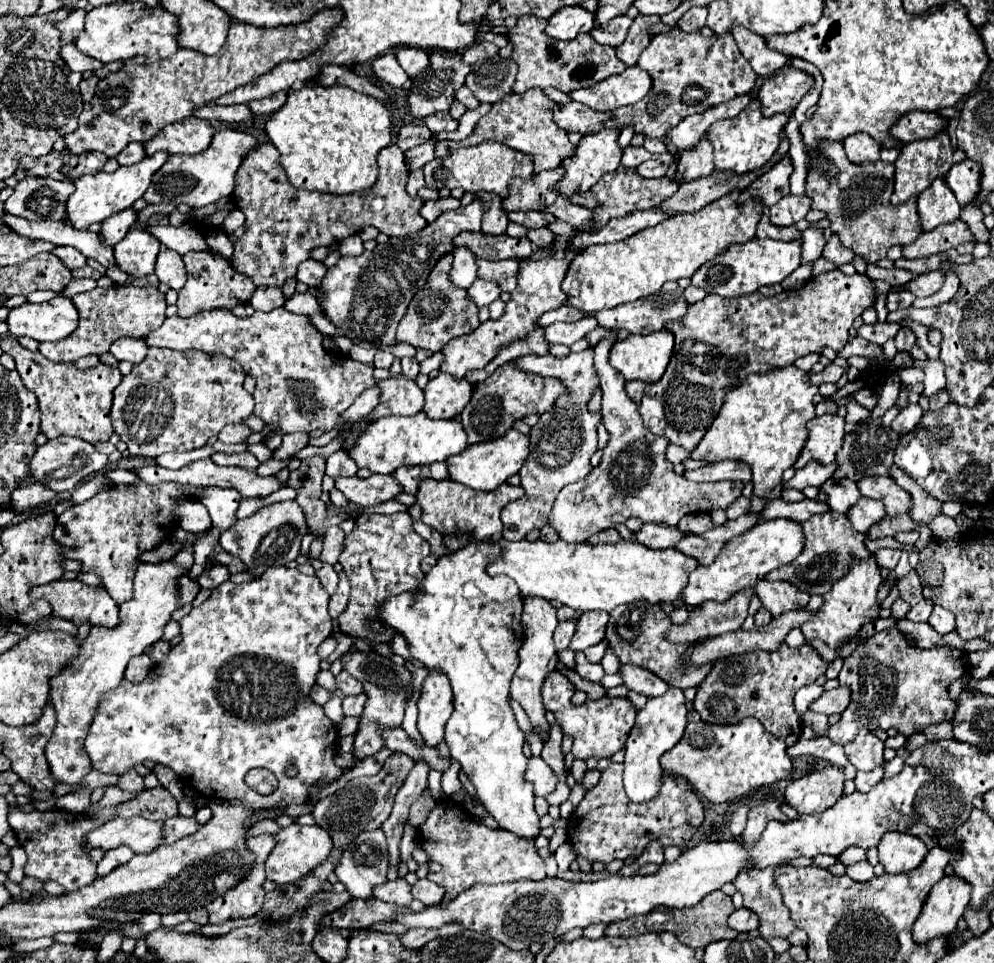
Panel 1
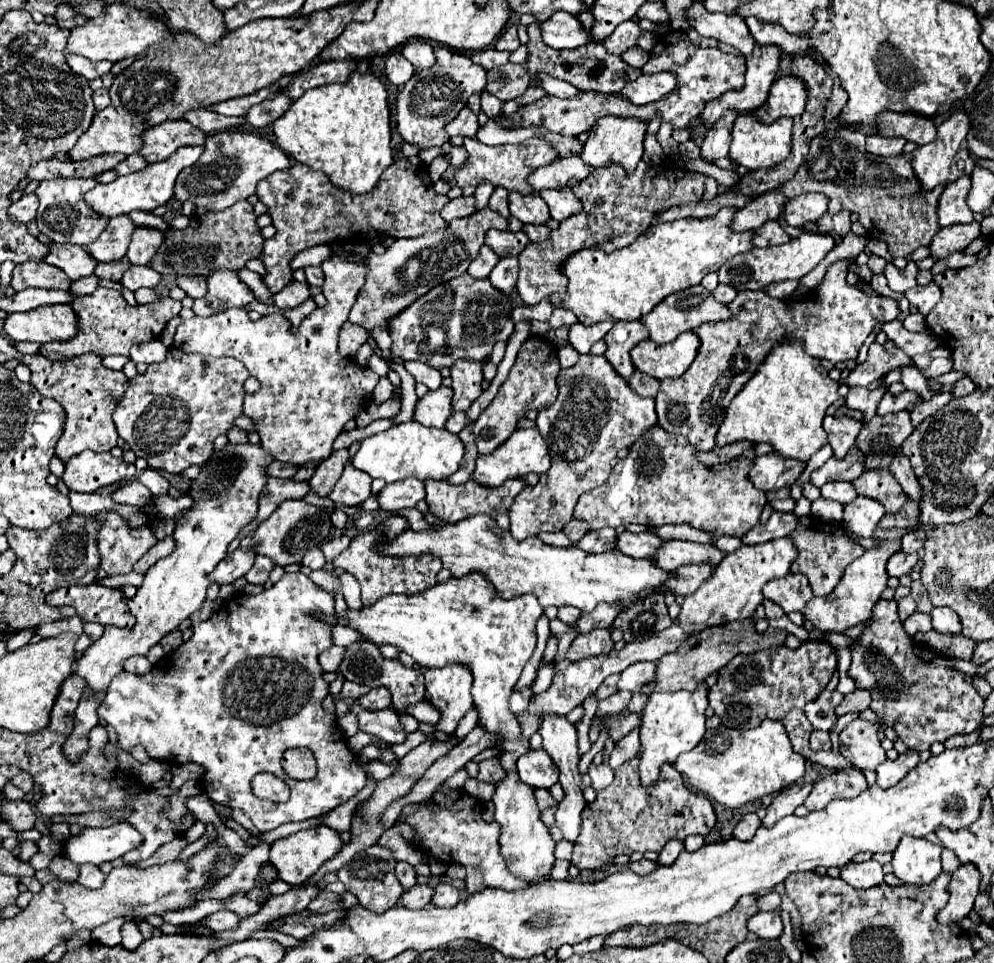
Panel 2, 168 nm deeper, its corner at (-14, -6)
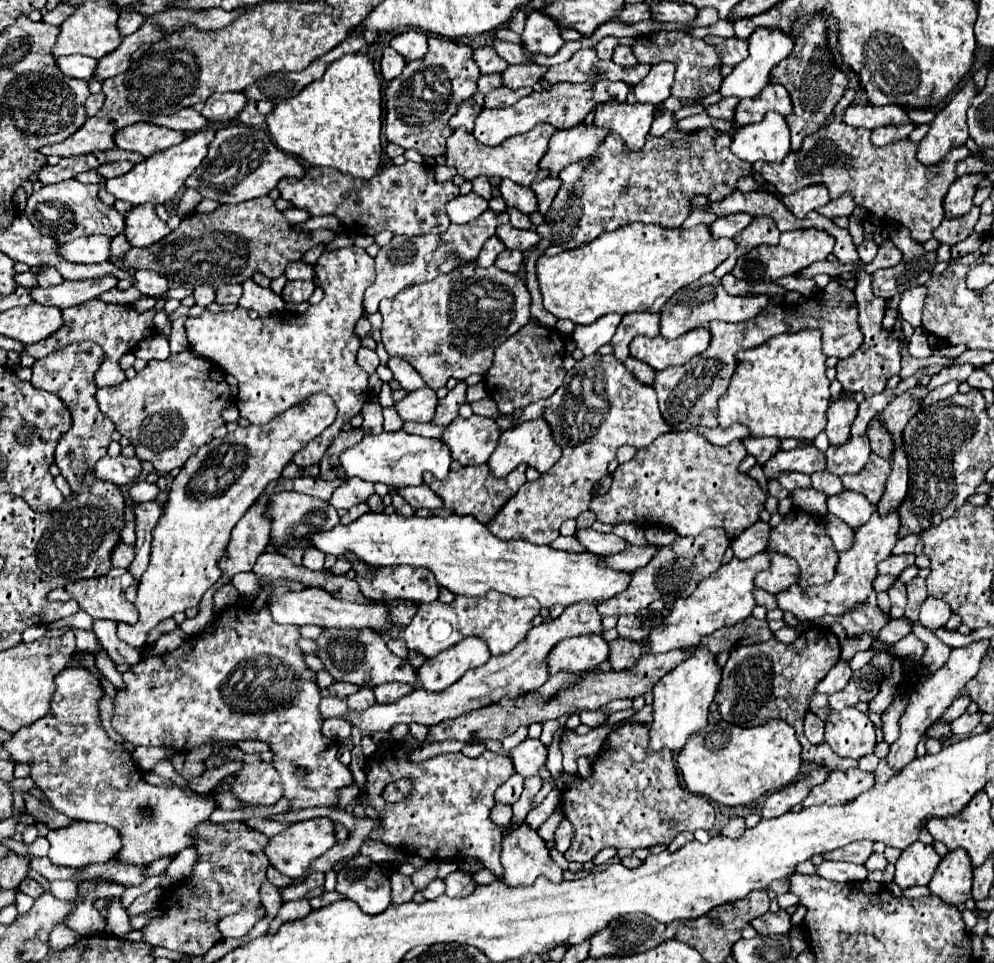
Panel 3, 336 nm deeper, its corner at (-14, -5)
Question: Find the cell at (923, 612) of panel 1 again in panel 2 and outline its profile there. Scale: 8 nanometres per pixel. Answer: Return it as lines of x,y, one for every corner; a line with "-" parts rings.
913,613
903,621
903,629
909,637
913,637
917,631
931,631
931,619
925,613

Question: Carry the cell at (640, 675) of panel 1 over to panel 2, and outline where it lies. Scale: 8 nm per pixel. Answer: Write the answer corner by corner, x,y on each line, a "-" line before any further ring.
639,661
629,665
625,671
621,671
621,679
617,687
623,691
635,693
635,691
641,691
653,677
655,677
655,663

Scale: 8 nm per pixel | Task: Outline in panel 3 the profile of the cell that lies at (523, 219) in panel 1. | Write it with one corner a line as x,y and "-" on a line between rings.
511,180
501,182
501,196
505,198
507,206
517,208
523,214
533,214
533,212
539,210
537,204
535,204
535,194
531,192
531,188
519,186
519,184
511,182

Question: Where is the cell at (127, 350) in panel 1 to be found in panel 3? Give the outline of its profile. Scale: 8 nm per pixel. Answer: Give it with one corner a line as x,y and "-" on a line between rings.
151,336
147,340
141,340
135,350
133,350
135,358
141,358
145,362
149,360
165,360
171,352
169,352
169,342
163,336

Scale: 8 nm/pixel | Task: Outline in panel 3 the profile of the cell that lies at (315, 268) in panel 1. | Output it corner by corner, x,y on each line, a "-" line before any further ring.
291,262
285,270
285,276
289,280
313,280
315,272
313,272
313,266
311,264
305,264
305,262

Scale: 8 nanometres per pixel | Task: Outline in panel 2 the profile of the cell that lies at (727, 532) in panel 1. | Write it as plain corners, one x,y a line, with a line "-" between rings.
663,541
659,551
651,555
651,561
659,569
677,569
679,565
689,565
697,561
707,561
719,565
721,559
725,557
723,551
719,551
713,543
709,545
699,545
699,543
689,543
689,541

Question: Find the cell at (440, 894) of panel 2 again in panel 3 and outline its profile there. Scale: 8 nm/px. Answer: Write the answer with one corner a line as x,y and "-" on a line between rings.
457,870
457,872
451,872
447,878
445,878
445,894
449,898
463,898
463,896
469,896
473,890
475,890
475,882
471,880
471,876
463,870

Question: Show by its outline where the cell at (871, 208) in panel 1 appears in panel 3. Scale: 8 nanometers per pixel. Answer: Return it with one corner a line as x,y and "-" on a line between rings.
833,120
823,124
815,134
807,136
799,152
787,154
779,164
753,164
753,170
761,172
761,176
781,194
793,194
813,184
825,184
831,200
837,200
837,196
849,192
855,204
865,208
871,216
889,226
903,224
909,228
913,240
925,244
933,230
943,222
943,198
957,178
955,164
971,152
967,146
959,146
949,152
943,162
923,166
915,158
917,146
913,142
899,140
899,144
877,148
871,144
869,136
871,130
867,128
851,128
839,120

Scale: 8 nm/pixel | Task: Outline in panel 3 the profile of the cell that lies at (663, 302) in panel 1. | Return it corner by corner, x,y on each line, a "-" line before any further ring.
705,274
699,280
691,282
689,286
681,288
679,292
675,292
661,308
659,316
661,316
661,336
667,340
675,340
681,334
699,328
699,326
707,326
713,320
723,320
723,322
745,322
751,320
755,314
759,314
769,302
769,296
729,296
721,282
713,276
713,274

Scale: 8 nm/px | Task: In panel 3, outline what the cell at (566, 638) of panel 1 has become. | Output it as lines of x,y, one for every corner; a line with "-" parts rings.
705,530
699,536
685,536
677,538
669,546
661,546
657,556
643,568
633,572
631,586
627,592
613,596
601,604
597,604
597,612
601,618
605,616
623,616
623,614
635,614
641,608
647,608
653,600
663,600
665,604
673,604
677,598
687,598
697,588
701,580
711,576
719,566
723,552
729,546
729,538
721,530

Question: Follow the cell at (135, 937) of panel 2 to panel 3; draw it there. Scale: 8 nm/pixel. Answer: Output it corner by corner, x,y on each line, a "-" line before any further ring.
115,898
107,904
109,908
109,916
107,916
107,926
105,926
105,934
107,936
127,936
133,928
129,924
129,916
127,910
121,906
121,900

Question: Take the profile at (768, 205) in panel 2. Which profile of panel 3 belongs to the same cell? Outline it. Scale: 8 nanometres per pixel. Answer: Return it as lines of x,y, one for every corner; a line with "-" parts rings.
739,212
735,216
725,216
725,218
717,218
713,224
711,224
711,234
713,236
719,236
719,238
733,238
737,236
743,228
747,228
751,224
751,214
747,212

